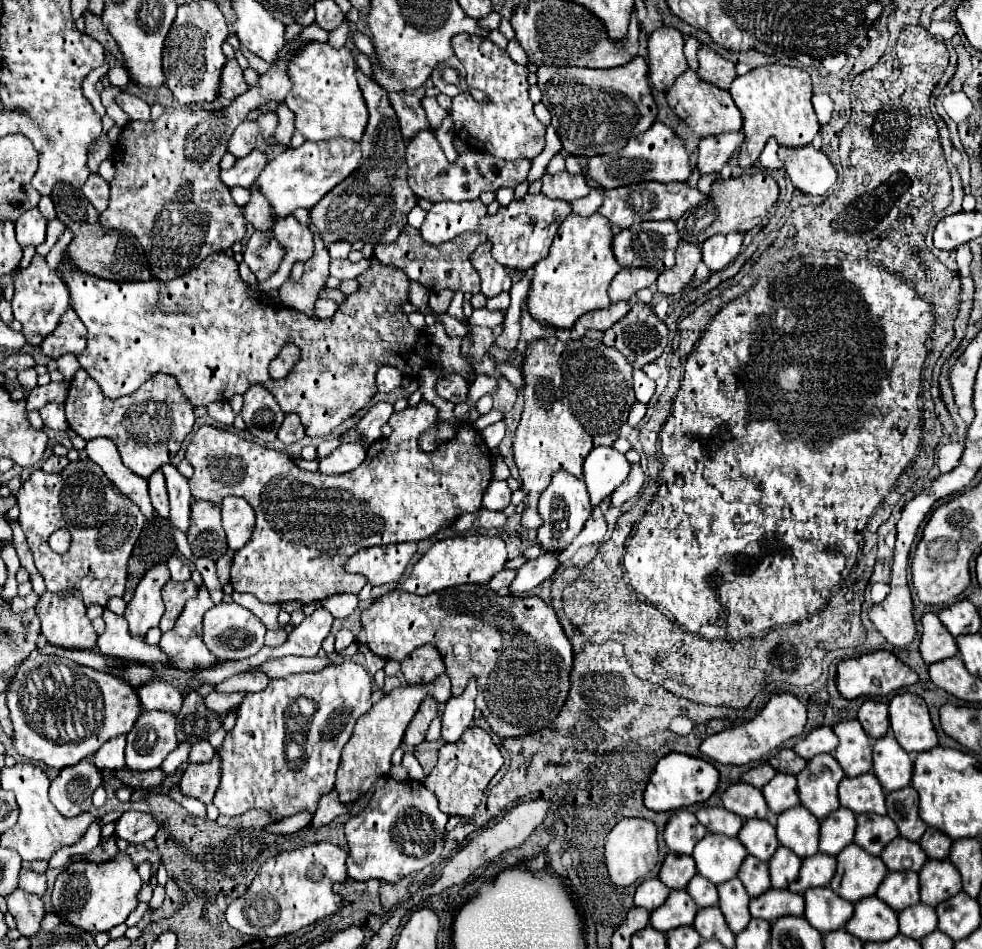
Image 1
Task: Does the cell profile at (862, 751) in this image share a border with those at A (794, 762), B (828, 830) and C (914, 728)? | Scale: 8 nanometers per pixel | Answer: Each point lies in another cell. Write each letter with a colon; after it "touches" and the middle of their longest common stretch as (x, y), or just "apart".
A: apart
B: apart
C: apart

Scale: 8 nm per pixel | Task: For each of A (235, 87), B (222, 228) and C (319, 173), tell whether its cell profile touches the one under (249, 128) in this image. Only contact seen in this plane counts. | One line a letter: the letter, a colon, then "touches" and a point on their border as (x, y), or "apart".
A: apart
B: touches (231, 134)
C: apart

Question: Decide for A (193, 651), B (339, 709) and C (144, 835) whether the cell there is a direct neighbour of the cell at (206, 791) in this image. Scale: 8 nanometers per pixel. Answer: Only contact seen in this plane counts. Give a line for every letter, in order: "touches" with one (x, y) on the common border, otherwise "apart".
A: apart
B: touches (221, 774)
C: apart

